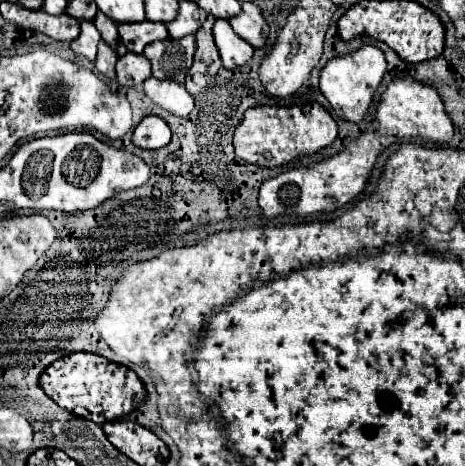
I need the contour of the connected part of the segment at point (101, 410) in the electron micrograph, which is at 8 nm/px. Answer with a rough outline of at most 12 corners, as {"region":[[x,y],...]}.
{"region":[[97,354],[55,360],[39,380],[61,408],[95,424],[147,398],[127,366]]}

